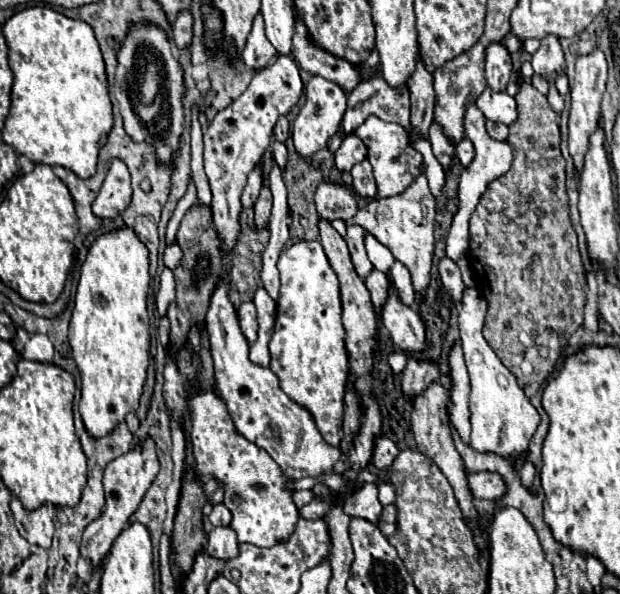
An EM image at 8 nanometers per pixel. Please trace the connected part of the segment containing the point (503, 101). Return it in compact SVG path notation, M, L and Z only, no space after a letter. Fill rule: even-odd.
M490 87L484 89L484 93L476 101L478 109L484 113L486 119L500 121L504 125L510 125L516 121L516 101L508 93L496 93Z

